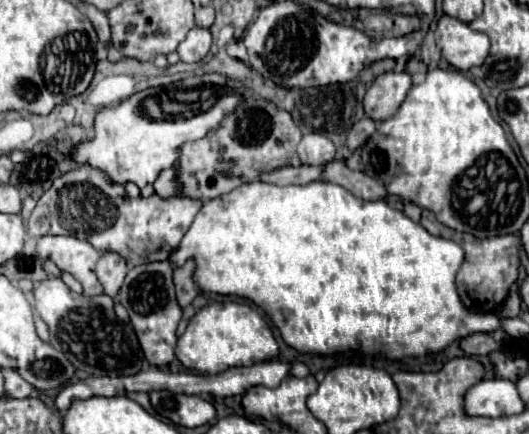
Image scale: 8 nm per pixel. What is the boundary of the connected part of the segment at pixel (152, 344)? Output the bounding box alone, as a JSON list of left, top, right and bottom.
[117,261,183,367]

